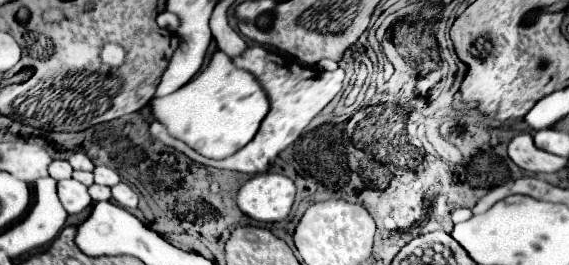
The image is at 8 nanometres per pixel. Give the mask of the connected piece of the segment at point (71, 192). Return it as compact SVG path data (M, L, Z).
M63 179L57 183L57 195L69 215L81 213L85 207L91 205L91 197L87 187L75 179Z

